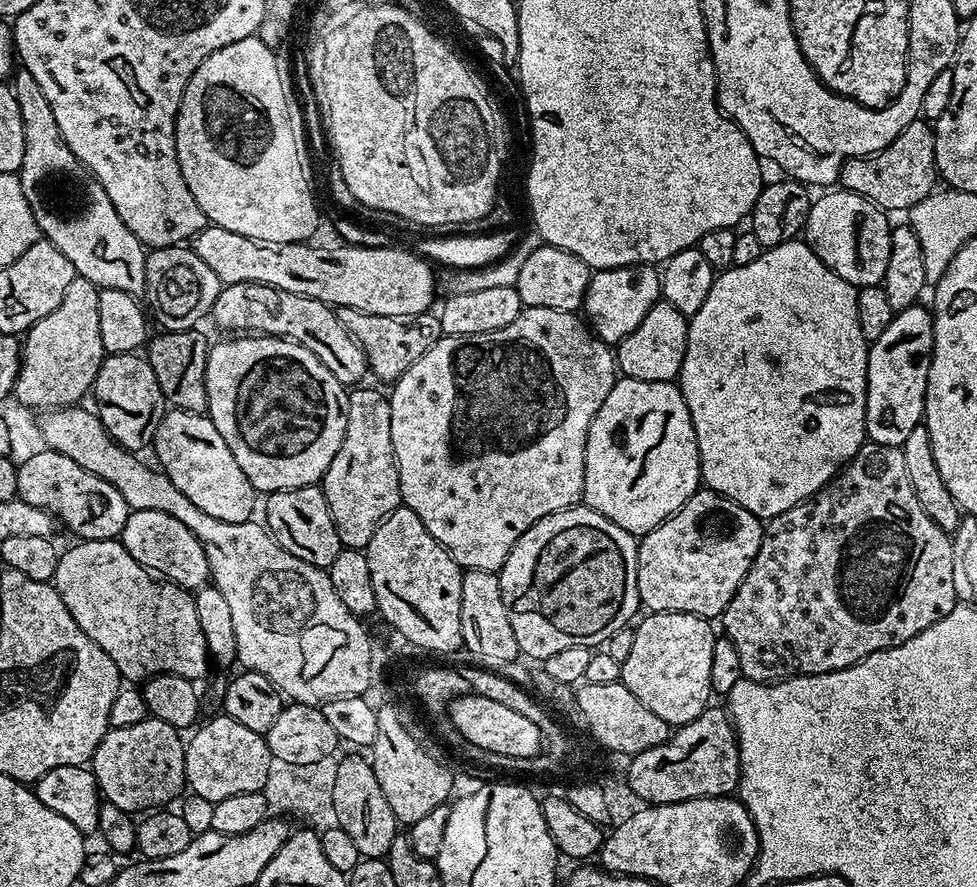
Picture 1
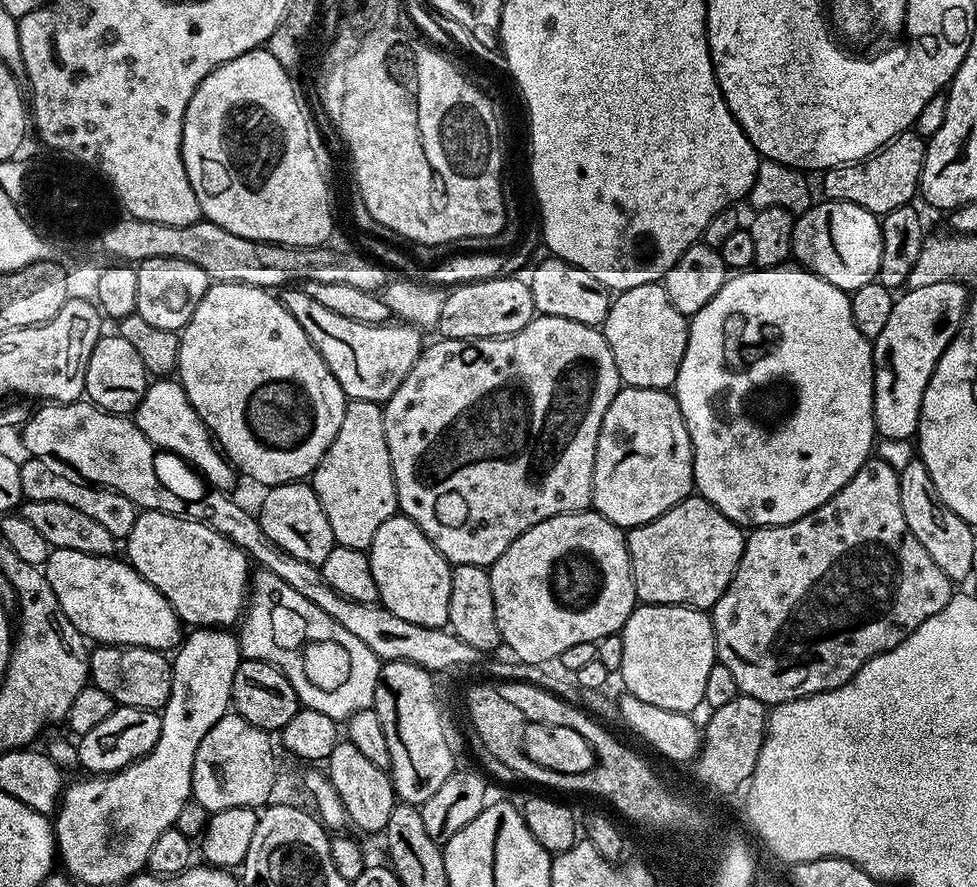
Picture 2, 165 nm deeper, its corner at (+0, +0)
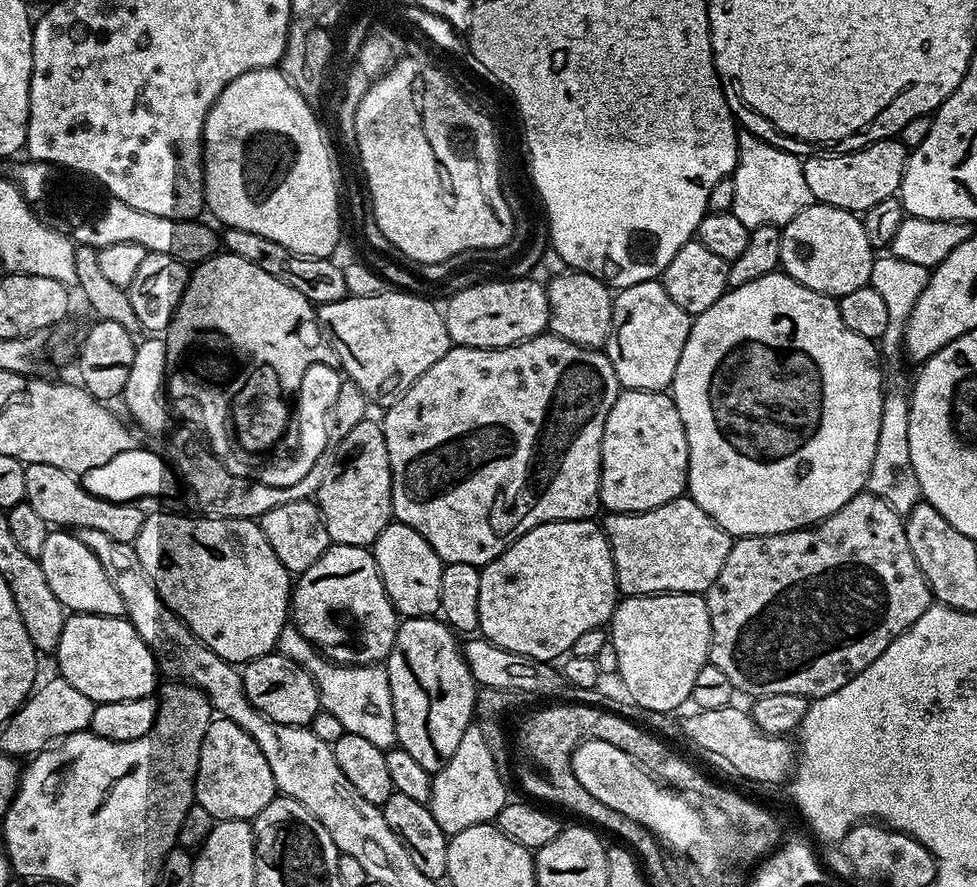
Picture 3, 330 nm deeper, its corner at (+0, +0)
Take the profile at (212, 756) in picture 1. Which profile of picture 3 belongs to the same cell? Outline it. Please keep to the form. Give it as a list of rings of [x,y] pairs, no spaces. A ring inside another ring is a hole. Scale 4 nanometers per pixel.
[[[213,718],[208,723],[206,734],[202,738],[202,746],[198,754],[198,766],[196,767],[196,782],[194,785],[194,800],[216,820],[246,820],[253,821],[256,816],[266,810],[266,806],[278,795],[278,789],[274,782],[274,774],[270,774],[270,766],[262,750],[258,750],[258,744],[242,726],[223,718]]]

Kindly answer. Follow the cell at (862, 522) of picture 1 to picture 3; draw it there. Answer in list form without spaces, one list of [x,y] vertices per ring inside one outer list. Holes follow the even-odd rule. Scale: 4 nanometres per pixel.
[[[867,490],[850,498],[850,502],[842,506],[842,510],[830,514],[830,518],[821,520],[810,528],[799,528],[793,532],[779,532],[769,536],[739,537],[733,543],[718,578],[714,578],[714,582],[708,587],[706,599],[712,627],[712,644],[708,647],[708,659],[711,664],[718,666],[718,670],[722,670],[722,674],[726,674],[726,678],[730,678],[737,693],[745,692],[749,698],[780,694],[815,698],[842,690],[846,682],[862,674],[862,670],[866,670],[866,666],[870,666],[870,662],[874,662],[874,658],[878,658],[878,654],[882,654],[882,650],[886,650],[886,646],[890,646],[894,638],[914,626],[914,622],[918,622],[918,618],[922,618],[922,614],[926,614],[926,610],[934,603],[932,587],[926,582],[914,554],[910,554],[910,542],[906,542],[904,520],[886,502],[882,502],[882,498]]]

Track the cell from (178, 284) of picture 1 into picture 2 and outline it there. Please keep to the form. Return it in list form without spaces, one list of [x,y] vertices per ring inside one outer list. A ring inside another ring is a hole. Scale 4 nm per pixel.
[[[178,258],[141,260],[136,268],[136,273],[138,274],[138,302],[136,303],[135,315],[146,318],[146,322],[150,322],[150,326],[158,326],[158,330],[170,330],[179,333],[180,328],[185,327],[184,332],[179,333],[178,379],[181,386],[186,390],[194,410],[202,418],[202,422],[208,427],[208,431],[212,433],[217,445],[222,449],[233,469],[240,474],[245,472],[254,483],[264,484],[263,486],[291,484],[311,477],[312,473],[316,471],[318,462],[326,454],[326,450],[330,450],[330,442],[334,442],[334,438],[338,434],[338,426],[342,426],[346,397],[342,386],[338,386],[334,374],[326,366],[322,354],[318,354],[314,342],[310,342],[306,330],[302,330],[302,326],[298,326],[298,318],[294,318],[294,314],[290,314],[290,310],[286,310],[286,306],[280,301],[279,295],[273,294],[267,288],[259,288],[249,284],[213,283],[212,289],[208,292],[210,281],[206,270],[202,270],[202,266],[194,266],[194,262],[186,262]]]

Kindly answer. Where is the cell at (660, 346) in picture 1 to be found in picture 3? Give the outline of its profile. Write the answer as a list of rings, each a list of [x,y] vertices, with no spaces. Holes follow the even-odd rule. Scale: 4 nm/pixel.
[[[659,279],[619,289],[612,302],[612,329],[606,351],[621,389],[634,392],[671,389],[692,322],[693,317],[687,316],[682,306],[674,303]]]

